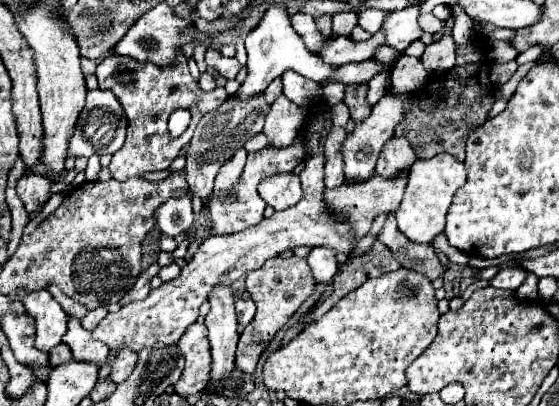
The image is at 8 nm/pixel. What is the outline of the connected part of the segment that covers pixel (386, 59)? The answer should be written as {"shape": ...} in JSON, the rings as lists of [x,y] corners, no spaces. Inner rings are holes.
{"shape":[[[384,45],[384,47],[380,47],[380,49],[376,51],[374,59],[380,59],[380,63],[390,63],[392,59],[398,59],[398,55],[400,55],[400,53],[398,53],[394,47]]]}

